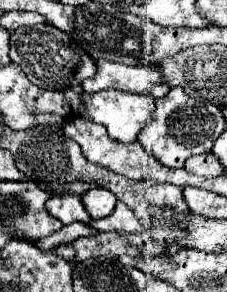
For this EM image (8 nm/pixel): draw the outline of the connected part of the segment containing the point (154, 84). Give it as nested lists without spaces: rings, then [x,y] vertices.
[[[93,59],[98,73],[92,79],[82,83],[86,93],[96,93],[104,89],[118,89],[130,93],[150,93],[152,97],[164,97],[168,93],[168,85],[164,83],[164,75],[158,67],[144,65],[120,65],[104,59]]]

